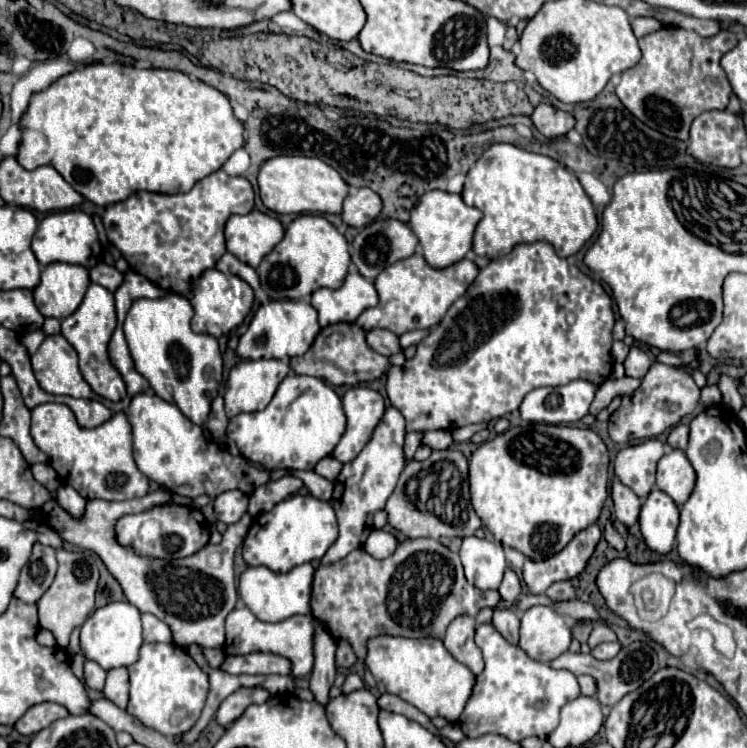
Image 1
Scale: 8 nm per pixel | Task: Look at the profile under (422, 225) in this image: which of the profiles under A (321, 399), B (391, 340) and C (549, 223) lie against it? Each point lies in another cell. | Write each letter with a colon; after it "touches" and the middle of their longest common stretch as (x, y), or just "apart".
A: apart
B: apart
C: touches (477, 222)

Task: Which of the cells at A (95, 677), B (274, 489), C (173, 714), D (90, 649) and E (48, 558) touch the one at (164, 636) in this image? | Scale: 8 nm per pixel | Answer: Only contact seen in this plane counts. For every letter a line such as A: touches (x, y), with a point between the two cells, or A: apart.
A: apart
B: apart
C: touches (159, 642)
D: touches (142, 627)
E: apart

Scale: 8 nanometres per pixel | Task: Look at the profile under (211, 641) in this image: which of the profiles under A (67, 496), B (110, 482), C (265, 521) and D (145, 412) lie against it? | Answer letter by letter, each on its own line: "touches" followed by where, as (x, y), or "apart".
A: touches (68, 513)
B: touches (118, 500)
C: touches (245, 534)
D: touches (168, 490)

